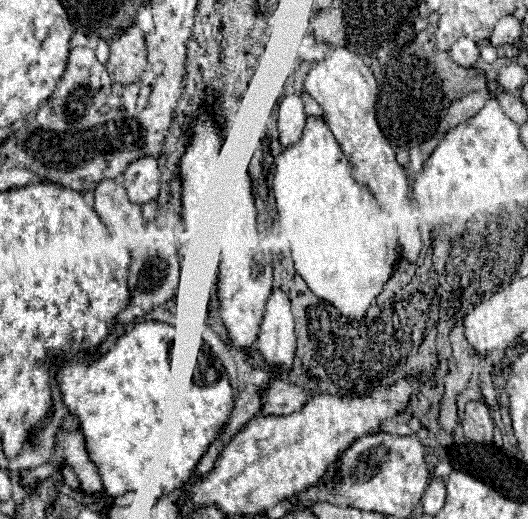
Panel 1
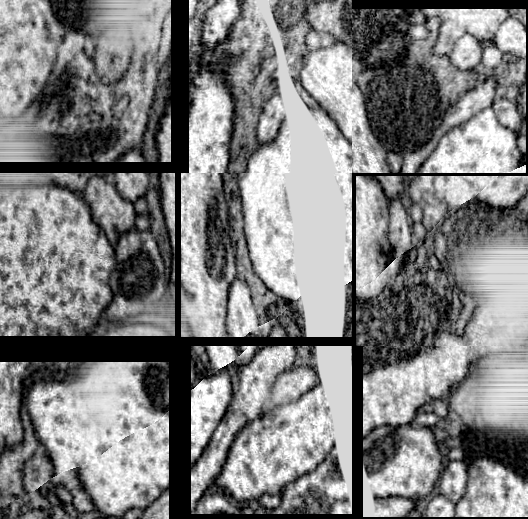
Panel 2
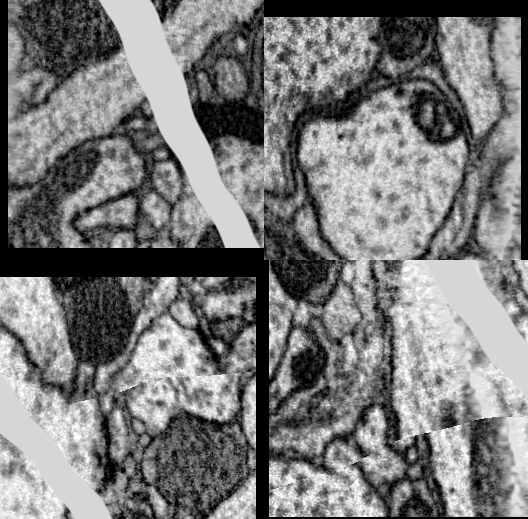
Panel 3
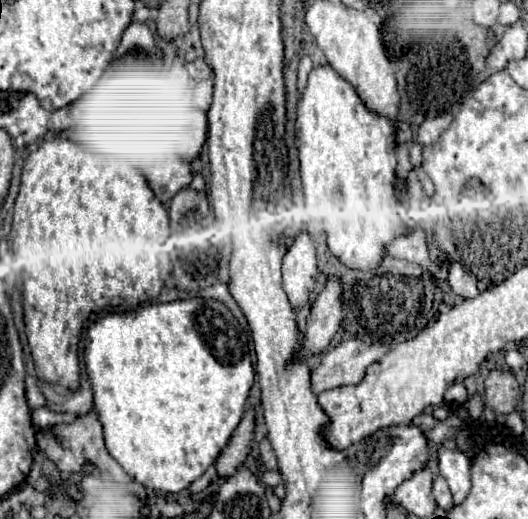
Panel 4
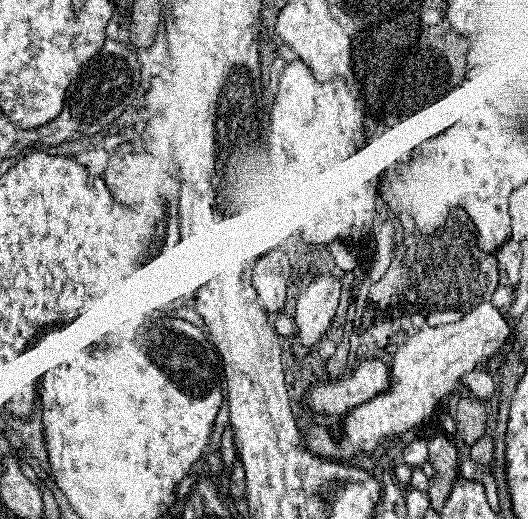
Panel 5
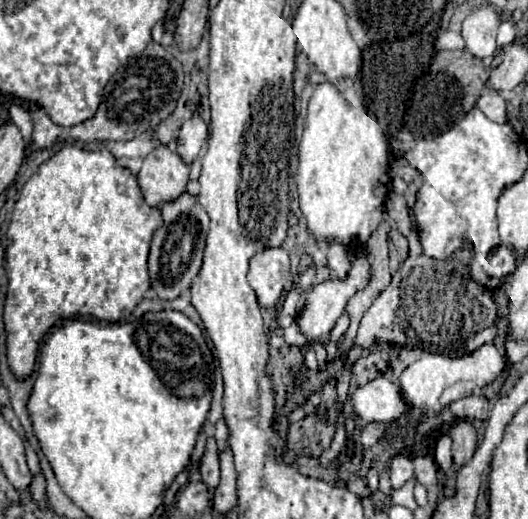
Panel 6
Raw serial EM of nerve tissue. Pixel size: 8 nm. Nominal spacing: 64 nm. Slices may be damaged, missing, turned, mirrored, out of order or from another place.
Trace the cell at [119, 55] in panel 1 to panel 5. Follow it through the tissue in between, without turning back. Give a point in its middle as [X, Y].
[146, 14]

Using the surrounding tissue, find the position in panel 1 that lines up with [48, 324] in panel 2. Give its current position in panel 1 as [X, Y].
[66, 322]

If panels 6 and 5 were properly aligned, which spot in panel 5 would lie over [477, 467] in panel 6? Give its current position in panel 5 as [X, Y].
[489, 444]

